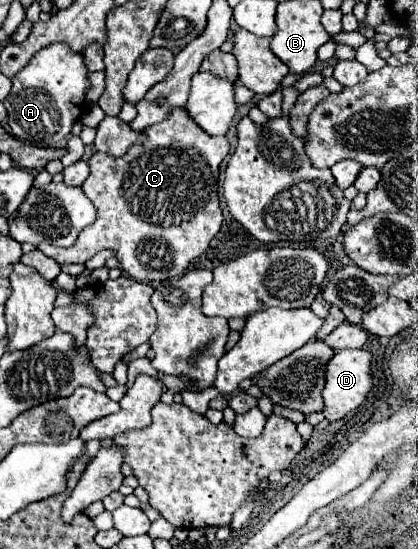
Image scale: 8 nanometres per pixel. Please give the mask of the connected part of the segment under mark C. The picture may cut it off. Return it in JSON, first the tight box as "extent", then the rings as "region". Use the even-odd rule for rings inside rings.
{"extent":[36,108,228,282],"region":[[[184,108],[174,110],[166,122],[154,124],[148,128],[148,140],[142,146],[132,146],[122,158],[106,158],[106,154],[92,154],[88,160],[90,176],[84,180],[82,190],[96,206],[98,218],[94,224],[86,226],[74,246],[70,248],[54,248],[46,242],[40,242],[36,248],[42,250],[46,256],[54,258],[60,264],[72,262],[88,262],[100,250],[114,250],[116,258],[120,260],[122,270],[126,270],[138,282],[142,280],[168,280],[180,276],[186,266],[198,258],[216,236],[222,226],[222,208],[218,204],[218,166],[228,154],[228,140],[214,138],[202,134],[190,118],[186,118]]]}

